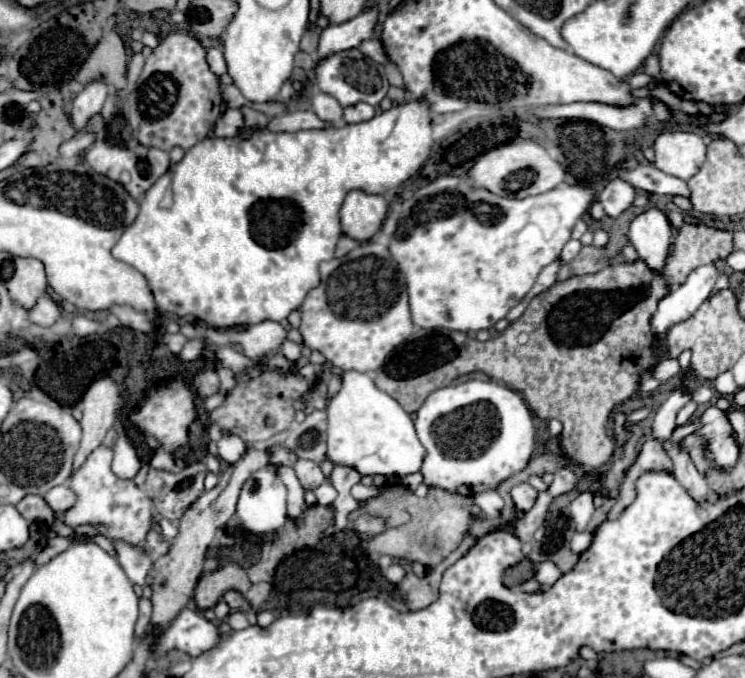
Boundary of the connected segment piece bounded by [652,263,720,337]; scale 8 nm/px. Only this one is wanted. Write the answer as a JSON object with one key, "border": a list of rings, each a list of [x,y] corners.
{"border":[[[716,263],[700,265],[698,269],[694,269],[684,285],[672,289],[660,301],[658,311],[652,317],[654,333],[658,337],[664,337],[670,325],[688,319],[700,307],[700,303],[710,295],[718,277],[720,277],[720,269],[716,267]]]}

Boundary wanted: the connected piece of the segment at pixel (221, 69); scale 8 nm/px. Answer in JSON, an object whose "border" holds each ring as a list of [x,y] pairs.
{"border":[[[214,47],[208,49],[206,59],[208,59],[210,69],[212,69],[216,75],[224,75],[224,73],[228,71],[228,67],[226,67],[226,59],[224,59],[224,55],[222,55],[220,49],[214,49]]]}

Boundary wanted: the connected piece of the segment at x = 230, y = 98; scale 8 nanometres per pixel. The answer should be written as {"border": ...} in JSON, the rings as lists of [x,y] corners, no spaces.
{"border":[[[226,85],[224,87],[224,99],[226,99],[230,109],[240,109],[242,105],[248,103],[236,85]]]}

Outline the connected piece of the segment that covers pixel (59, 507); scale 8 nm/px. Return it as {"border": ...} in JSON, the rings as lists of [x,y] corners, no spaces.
{"border":[[[58,485],[52,491],[48,491],[44,499],[48,501],[48,505],[54,511],[64,513],[64,511],[68,511],[68,507],[72,507],[72,503],[76,503],[76,493],[68,485]]]}

